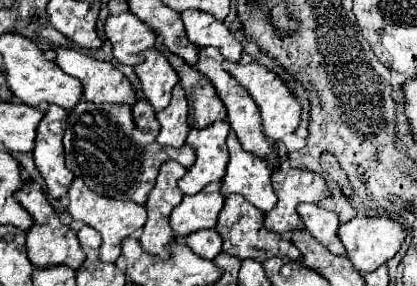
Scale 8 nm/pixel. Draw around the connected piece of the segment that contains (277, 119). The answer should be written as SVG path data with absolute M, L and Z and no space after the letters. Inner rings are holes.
M223 61L223 67L249 91L249 95L259 105L261 119L263 119L263 131L269 141L281 141L287 133L295 133L295 129L301 123L301 101L291 93L287 83L277 73L273 73L271 69L267 69L259 63L239 65L239 63L231 63L231 61Z

